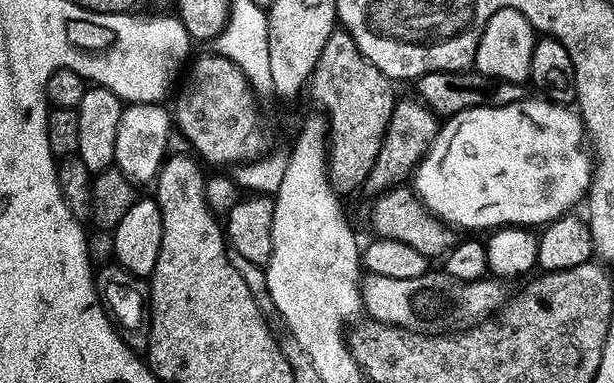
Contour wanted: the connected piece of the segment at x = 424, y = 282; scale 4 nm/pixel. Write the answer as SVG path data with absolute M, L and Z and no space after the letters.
M426 272L411 276L411 280L395 280L395 276L366 273L360 284L361 304L372 321L398 326L402 332L418 334L444 334L461 327L476 326L498 313L507 301L506 283L492 276L474 282L460 282L444 272Z

